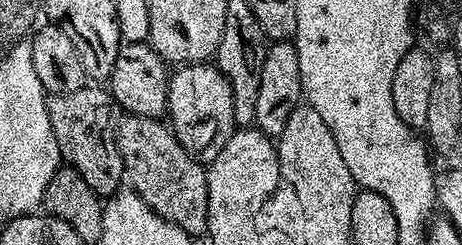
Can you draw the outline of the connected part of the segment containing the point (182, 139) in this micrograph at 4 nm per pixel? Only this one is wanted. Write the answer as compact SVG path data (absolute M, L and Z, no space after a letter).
M214 63L183 65L175 68L168 77L168 103L166 104L168 124L174 131L174 138L192 155L196 161L209 163L224 151L224 143L235 131L234 112L232 111L232 87L228 79Z

